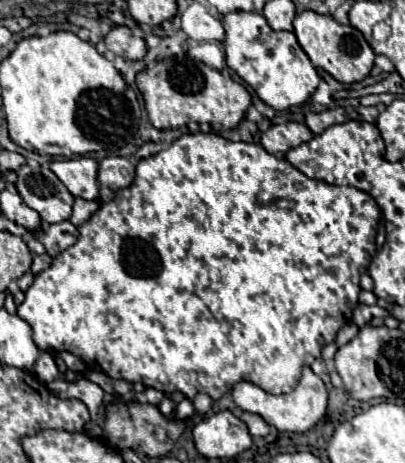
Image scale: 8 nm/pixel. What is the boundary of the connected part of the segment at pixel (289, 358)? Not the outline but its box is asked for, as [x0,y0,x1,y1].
[17,134,381,400]

